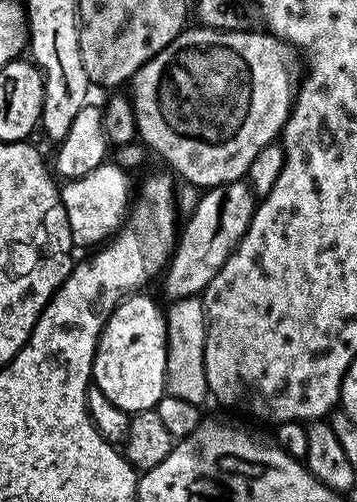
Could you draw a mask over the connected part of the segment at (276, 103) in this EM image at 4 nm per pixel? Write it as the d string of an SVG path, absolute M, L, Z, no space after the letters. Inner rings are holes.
M187 27L182 30L182 33L176 39L172 39L172 43L168 43L168 47L160 50L132 78L132 84L129 86L129 89L131 89L128 89L128 96L134 105L134 118L136 119L136 127L138 128L138 137L141 144L145 145L151 154L159 153L171 165L169 168L179 178L182 176L181 180L187 185L192 185L199 190L205 191L217 185L243 180L246 177L248 167L252 167L252 159L256 159L256 154L264 151L264 147L268 147L281 134L283 127L286 126L286 120L290 118L290 111L294 108L296 82L300 77L299 54L293 45L287 45L286 42L275 37L273 33L269 31L258 32Z

